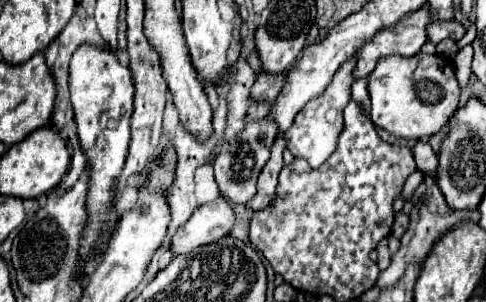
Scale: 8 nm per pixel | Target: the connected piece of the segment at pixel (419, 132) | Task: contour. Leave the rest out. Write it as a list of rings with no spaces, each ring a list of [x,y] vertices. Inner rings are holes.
[[[418,52],[410,58],[406,56],[384,56],[376,70],[368,76],[368,94],[370,94],[370,118],[376,126],[384,128],[390,134],[402,136],[402,138],[428,138],[442,130],[448,124],[450,114],[458,108],[460,98],[460,86],[454,74],[454,66],[440,58],[438,54],[426,54]]]

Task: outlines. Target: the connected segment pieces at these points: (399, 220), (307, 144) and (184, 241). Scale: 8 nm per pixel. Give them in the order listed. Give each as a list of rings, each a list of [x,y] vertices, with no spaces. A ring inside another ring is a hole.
[[[402,211],[395,214],[394,226],[392,226],[392,236],[400,238],[408,229],[409,216],[405,215]]]
[[[346,60],[338,72],[334,74],[332,82],[328,84],[328,88],[314,100],[310,100],[296,116],[294,124],[290,126],[290,132],[286,132],[286,142],[288,142],[288,150],[298,156],[304,158],[312,168],[318,168],[322,162],[328,160],[328,156],[336,150],[338,146],[338,136],[342,132],[342,108],[348,104],[350,100],[350,86],[352,86],[352,70],[354,70],[354,60]]]
[[[216,198],[214,202],[198,206],[190,220],[182,228],[178,228],[178,232],[172,238],[170,250],[174,256],[188,254],[198,246],[228,236],[232,224],[234,224],[232,208],[222,198]]]

